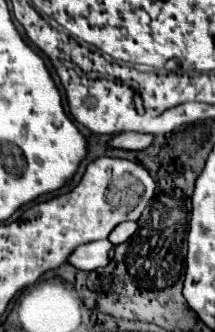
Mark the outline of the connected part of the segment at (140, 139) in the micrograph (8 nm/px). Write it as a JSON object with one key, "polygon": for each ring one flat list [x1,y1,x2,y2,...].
{"polygon":[[124,132,118,136,112,136,108,140,110,148,120,148,120,150,142,150,152,144,152,134,138,134,138,132]]}

